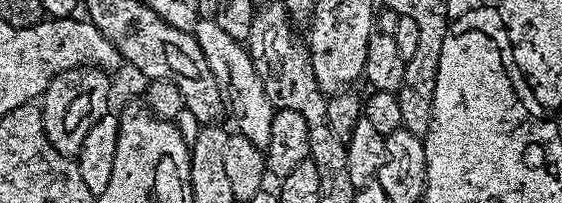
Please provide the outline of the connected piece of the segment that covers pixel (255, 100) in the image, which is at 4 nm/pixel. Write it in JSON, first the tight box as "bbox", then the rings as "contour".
{"bbox":[194,18,276,150],"contour":[[[200,18],[194,26],[194,36],[197,44],[208,62],[209,69],[223,88],[223,93],[230,111],[236,122],[237,133],[242,135],[257,148],[265,150],[269,146],[272,134],[272,120],[276,111],[274,105],[268,101],[264,92],[264,84],[256,71],[247,47],[238,40],[229,37],[220,29],[218,22],[213,19]]]}

